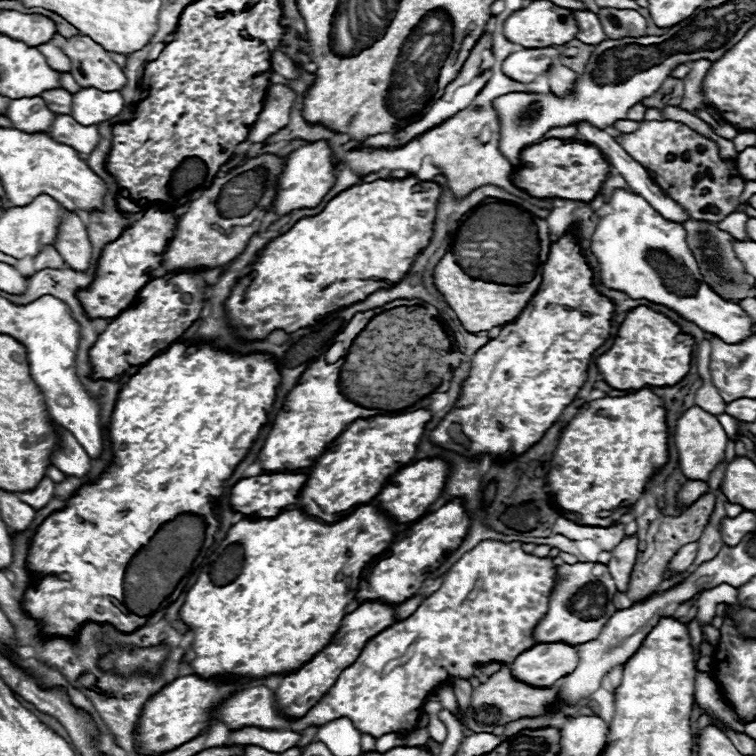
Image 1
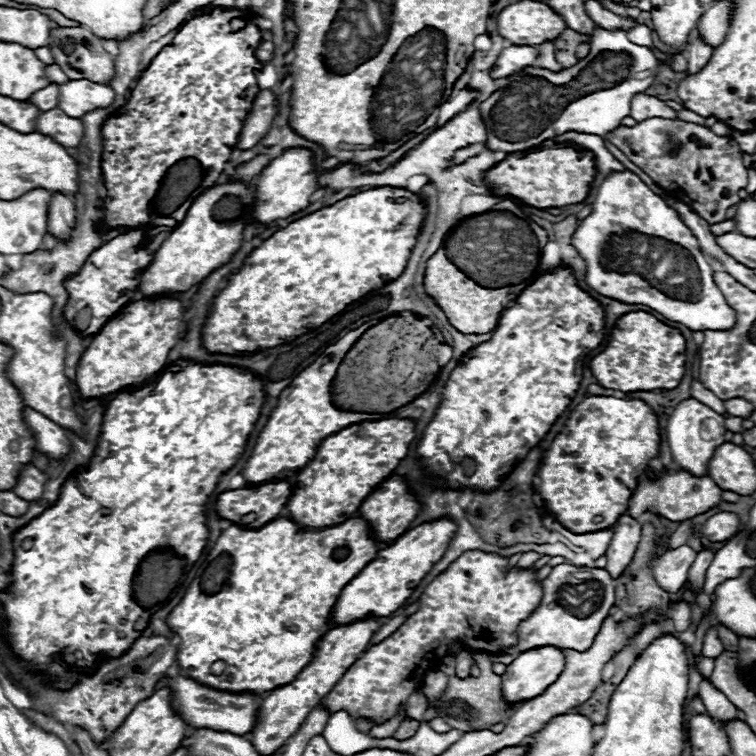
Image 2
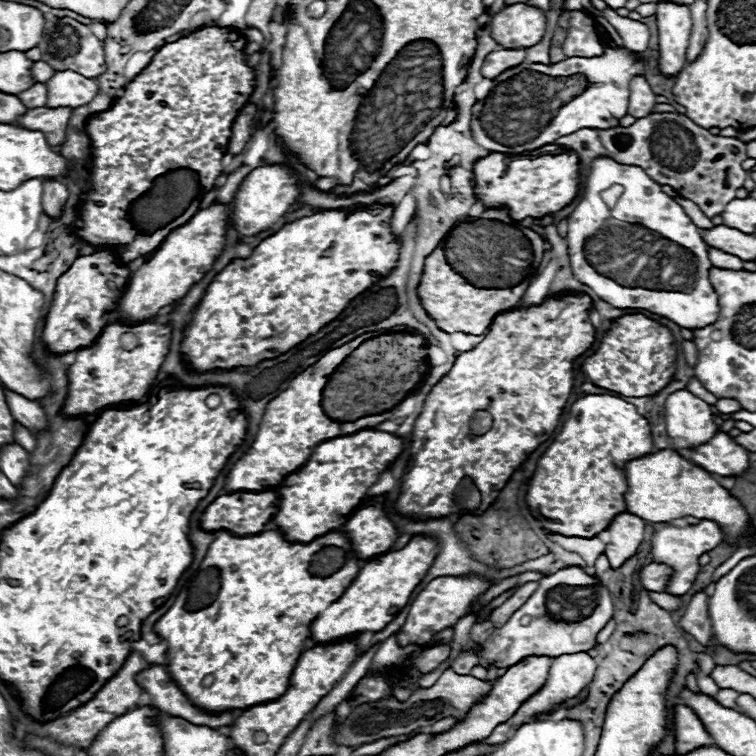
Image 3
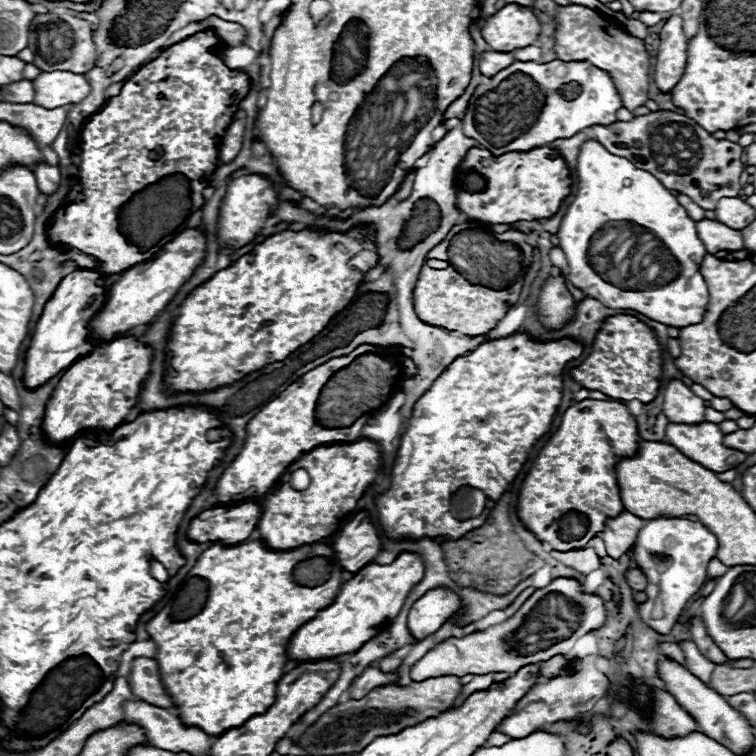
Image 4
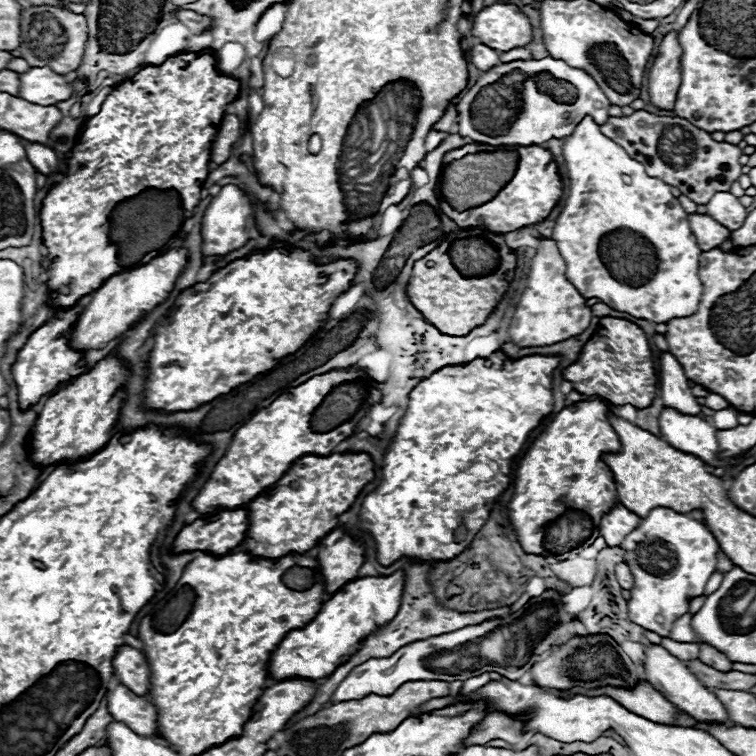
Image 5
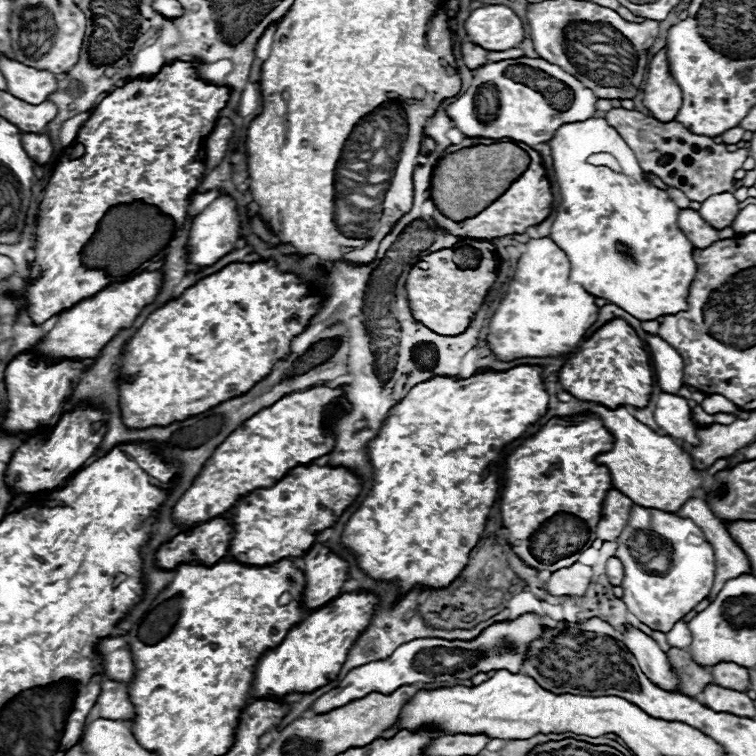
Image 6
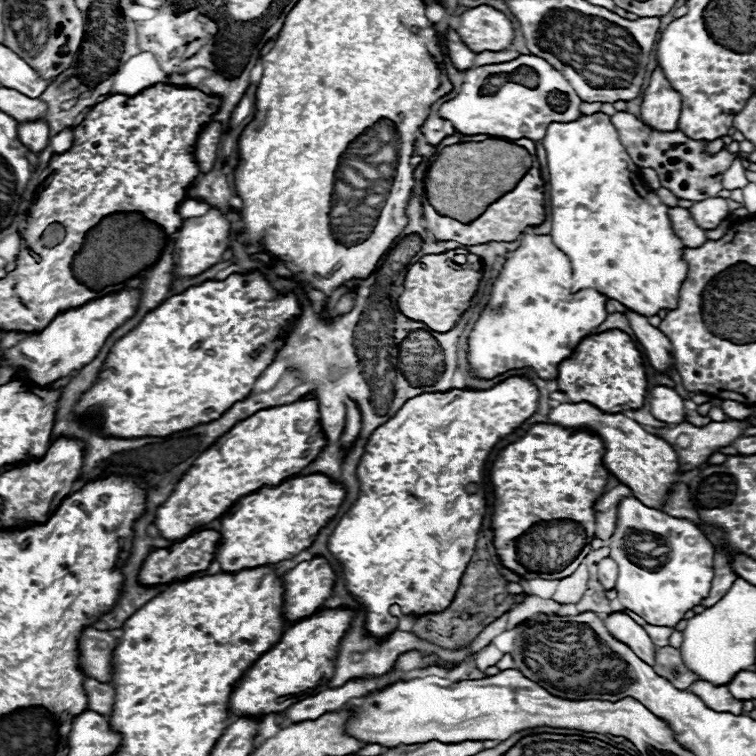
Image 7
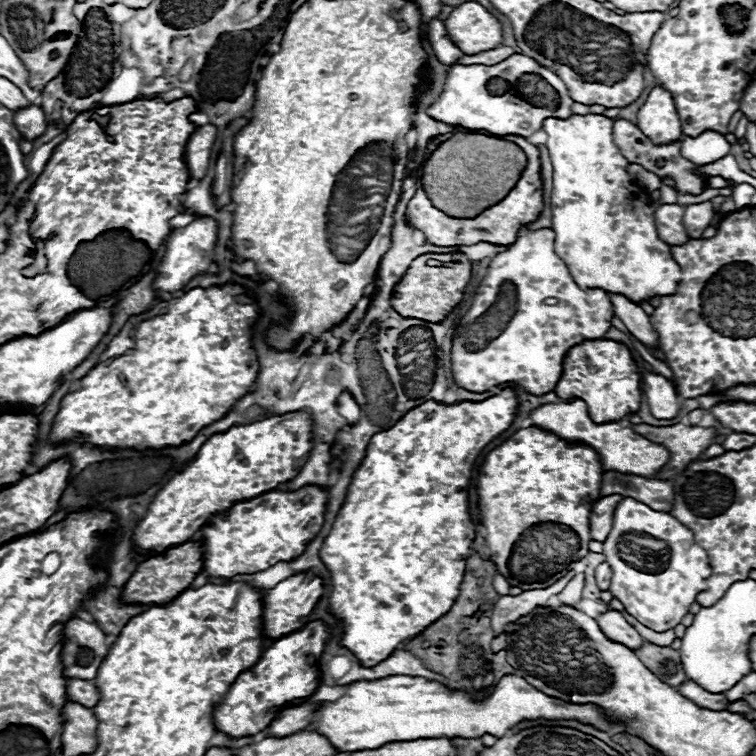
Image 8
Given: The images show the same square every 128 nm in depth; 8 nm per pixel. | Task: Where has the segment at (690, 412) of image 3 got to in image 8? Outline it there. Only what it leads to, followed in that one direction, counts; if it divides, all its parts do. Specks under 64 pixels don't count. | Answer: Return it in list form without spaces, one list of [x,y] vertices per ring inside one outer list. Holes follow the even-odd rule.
[[[610,294],[610,302],[614,304],[614,314],[624,322],[624,326],[630,330],[632,336],[636,336],[646,346],[656,348],[658,334],[650,328],[648,314],[636,302],[632,302],[622,294]]]

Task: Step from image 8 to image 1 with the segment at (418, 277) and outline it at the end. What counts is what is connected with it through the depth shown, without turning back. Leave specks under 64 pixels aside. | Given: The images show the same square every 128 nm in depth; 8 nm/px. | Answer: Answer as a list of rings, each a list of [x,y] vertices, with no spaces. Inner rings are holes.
[[[446,254],[438,260],[438,264],[434,268],[434,286],[440,290],[446,304],[454,310],[460,324],[472,334],[488,332],[496,326],[504,326],[504,324],[512,322],[534,294],[534,288],[526,286],[526,284],[524,286],[504,286],[504,284],[494,284],[494,282],[470,278],[454,262],[452,254]]]

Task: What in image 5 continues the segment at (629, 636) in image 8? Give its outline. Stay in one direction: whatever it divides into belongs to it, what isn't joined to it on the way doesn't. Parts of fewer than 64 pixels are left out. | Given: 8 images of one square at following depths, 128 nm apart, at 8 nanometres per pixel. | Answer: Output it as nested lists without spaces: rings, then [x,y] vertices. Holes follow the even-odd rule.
[[[648,644],[646,650],[644,650],[644,680],[648,680],[668,702],[672,702],[676,708],[688,712],[690,716],[694,716],[696,720],[718,720],[718,722],[724,722],[728,724],[728,714],[724,710],[724,706],[720,704],[720,700],[708,690],[704,688],[698,678],[676,658],[672,656],[668,650],[664,650],[662,646],[658,644]]]

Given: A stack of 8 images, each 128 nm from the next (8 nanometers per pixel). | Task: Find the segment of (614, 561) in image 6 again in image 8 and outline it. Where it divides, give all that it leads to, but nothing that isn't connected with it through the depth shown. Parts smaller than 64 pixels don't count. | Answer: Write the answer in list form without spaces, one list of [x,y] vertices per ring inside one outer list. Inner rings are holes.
[[[606,562],[596,566],[596,584],[600,590],[608,590],[610,588],[610,578],[612,578],[612,570]]]

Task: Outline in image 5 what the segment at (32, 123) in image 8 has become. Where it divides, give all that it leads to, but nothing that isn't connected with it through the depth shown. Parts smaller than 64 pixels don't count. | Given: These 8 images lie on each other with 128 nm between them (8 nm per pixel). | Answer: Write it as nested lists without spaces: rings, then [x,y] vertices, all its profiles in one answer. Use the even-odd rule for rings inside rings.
[[[28,142],[26,144],[26,156],[30,156],[30,164],[34,164],[34,168],[42,174],[50,174],[56,170],[56,152],[52,148],[48,148],[46,144],[40,142]]]

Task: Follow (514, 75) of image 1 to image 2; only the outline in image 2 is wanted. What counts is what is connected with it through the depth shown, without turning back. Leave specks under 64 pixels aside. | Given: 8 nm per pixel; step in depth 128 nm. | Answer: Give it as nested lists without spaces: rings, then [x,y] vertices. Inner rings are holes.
[[[508,46],[498,54],[490,70],[490,76],[492,78],[510,76],[518,72],[518,68],[524,68],[526,64],[534,64],[536,56],[538,56],[538,50],[532,46]]]

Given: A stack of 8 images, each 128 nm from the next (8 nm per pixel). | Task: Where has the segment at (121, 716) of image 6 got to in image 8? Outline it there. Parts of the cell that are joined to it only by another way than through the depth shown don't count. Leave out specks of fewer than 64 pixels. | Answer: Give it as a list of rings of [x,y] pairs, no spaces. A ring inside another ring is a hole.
[[[68,680],[66,694],[72,702],[78,702],[86,708],[96,706],[96,702],[100,700],[100,694],[98,694],[94,682],[90,682],[90,680]]]

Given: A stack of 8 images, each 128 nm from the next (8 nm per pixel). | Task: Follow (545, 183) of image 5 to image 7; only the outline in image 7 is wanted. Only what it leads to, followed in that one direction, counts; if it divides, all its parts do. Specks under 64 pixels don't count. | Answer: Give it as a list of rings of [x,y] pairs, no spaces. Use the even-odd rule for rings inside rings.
[[[520,138],[512,142],[530,152],[530,156],[534,158],[534,166],[526,172],[526,176],[516,184],[514,190],[510,190],[506,196],[502,196],[494,204],[490,204],[488,210],[480,218],[476,218],[468,224],[462,224],[454,218],[438,214],[428,204],[426,196],[420,196],[424,218],[428,222],[426,230],[430,230],[436,240],[454,240],[454,242],[460,242],[464,246],[486,244],[486,242],[512,242],[520,236],[520,232],[524,232],[526,226],[538,226],[538,224],[544,222],[544,218],[546,218],[546,214],[544,214],[544,180],[540,178],[540,168],[538,168],[538,162],[536,162],[536,144],[532,140],[526,140],[526,138]]]

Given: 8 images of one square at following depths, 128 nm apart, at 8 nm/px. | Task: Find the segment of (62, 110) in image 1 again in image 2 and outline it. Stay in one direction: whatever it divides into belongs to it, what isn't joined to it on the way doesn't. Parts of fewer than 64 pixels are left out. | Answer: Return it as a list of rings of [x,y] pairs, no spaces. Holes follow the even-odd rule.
[[[48,84],[46,88],[34,92],[28,100],[30,100],[34,106],[38,106],[40,110],[56,108],[56,106],[58,106],[58,84]]]

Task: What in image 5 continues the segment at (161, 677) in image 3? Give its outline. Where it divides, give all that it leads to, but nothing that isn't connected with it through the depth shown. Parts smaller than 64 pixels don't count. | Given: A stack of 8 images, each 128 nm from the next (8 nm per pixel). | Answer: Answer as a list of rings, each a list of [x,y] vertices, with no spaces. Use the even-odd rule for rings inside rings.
[[[128,644],[120,646],[112,660],[112,668],[114,668],[114,674],[118,676],[118,680],[126,688],[130,688],[134,694],[138,694],[138,696],[148,694],[150,672],[148,672],[146,658],[140,650],[136,650]]]

